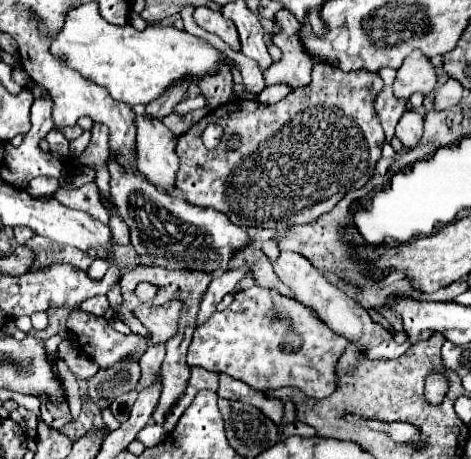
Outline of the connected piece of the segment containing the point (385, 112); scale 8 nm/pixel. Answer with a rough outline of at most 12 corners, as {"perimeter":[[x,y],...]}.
{"perimeter":[[384,86],[374,108],[392,142],[394,128],[406,112],[404,100],[394,98],[392,86]]}

